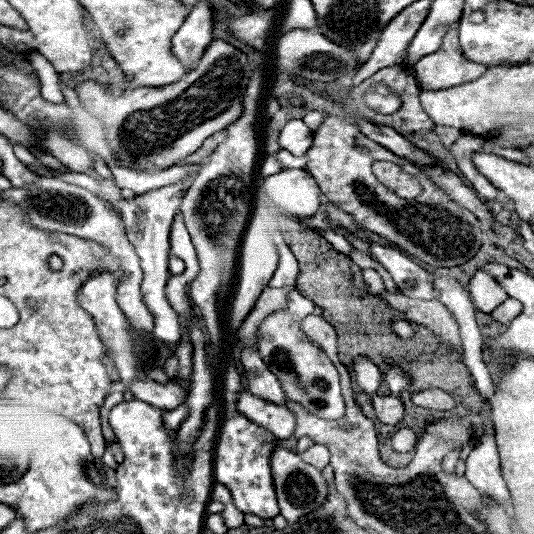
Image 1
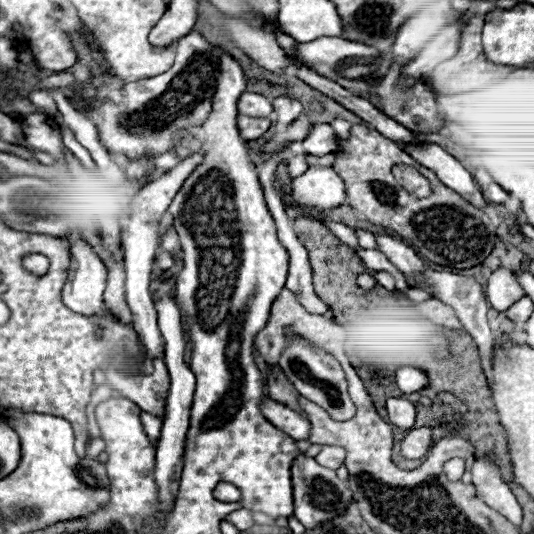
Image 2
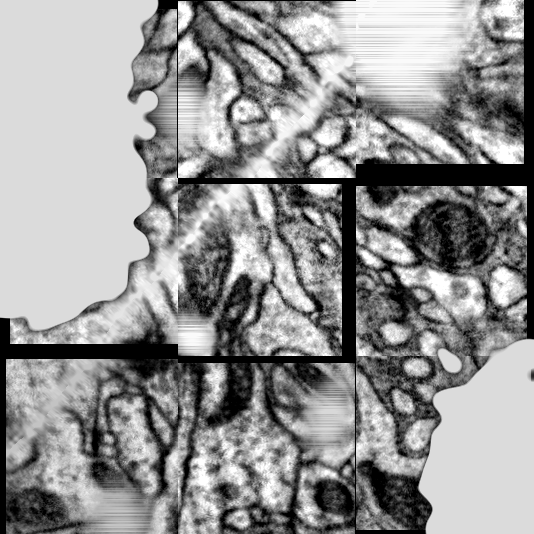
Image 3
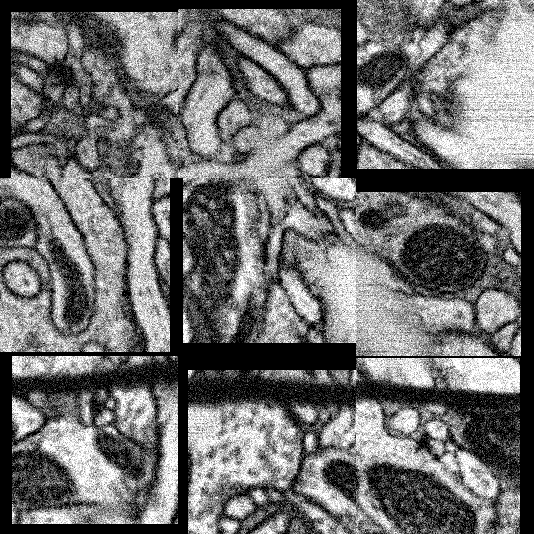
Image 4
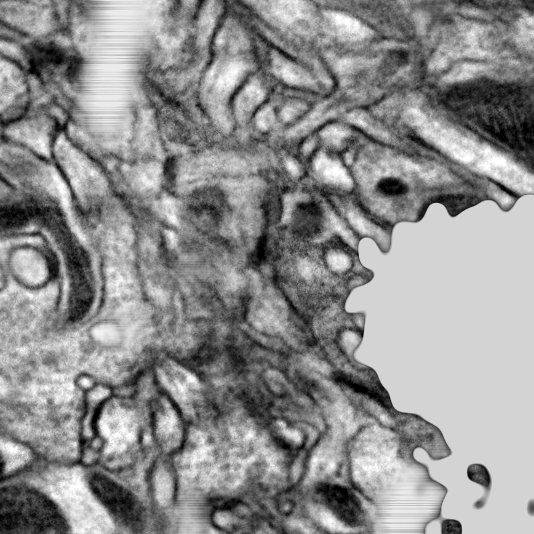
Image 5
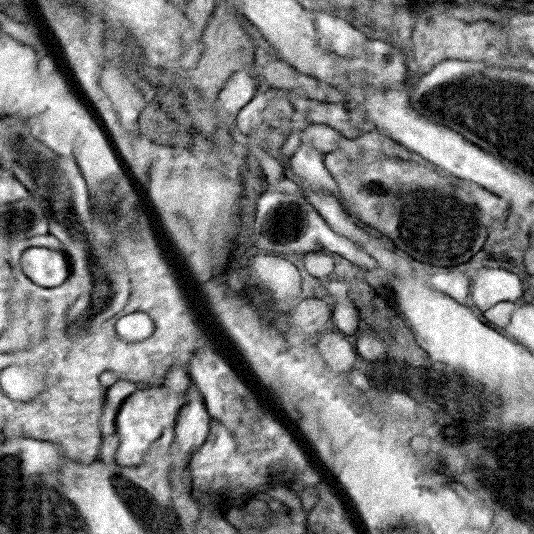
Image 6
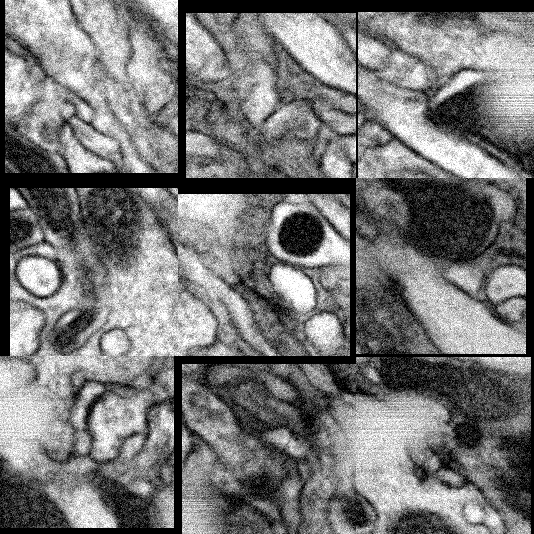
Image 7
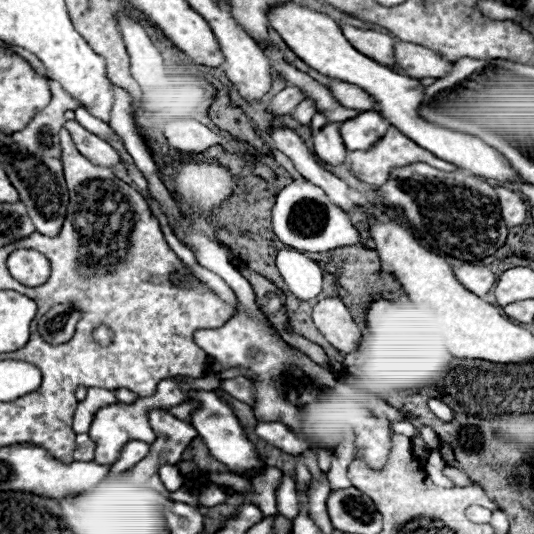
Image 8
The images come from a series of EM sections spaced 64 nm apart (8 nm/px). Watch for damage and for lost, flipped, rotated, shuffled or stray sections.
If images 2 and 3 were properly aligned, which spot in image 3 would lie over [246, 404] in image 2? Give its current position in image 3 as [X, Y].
[251, 403]

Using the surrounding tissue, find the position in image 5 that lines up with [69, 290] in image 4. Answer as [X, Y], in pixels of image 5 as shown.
[78, 277]

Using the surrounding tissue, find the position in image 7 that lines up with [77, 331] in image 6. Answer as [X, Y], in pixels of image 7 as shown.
[67, 343]

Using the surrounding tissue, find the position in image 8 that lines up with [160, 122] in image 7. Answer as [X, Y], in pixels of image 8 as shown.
[156, 127]

